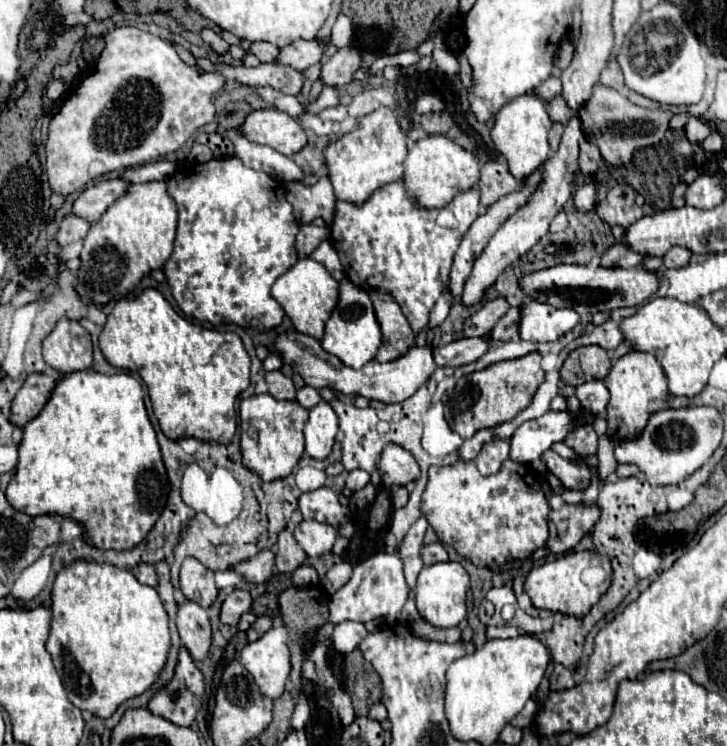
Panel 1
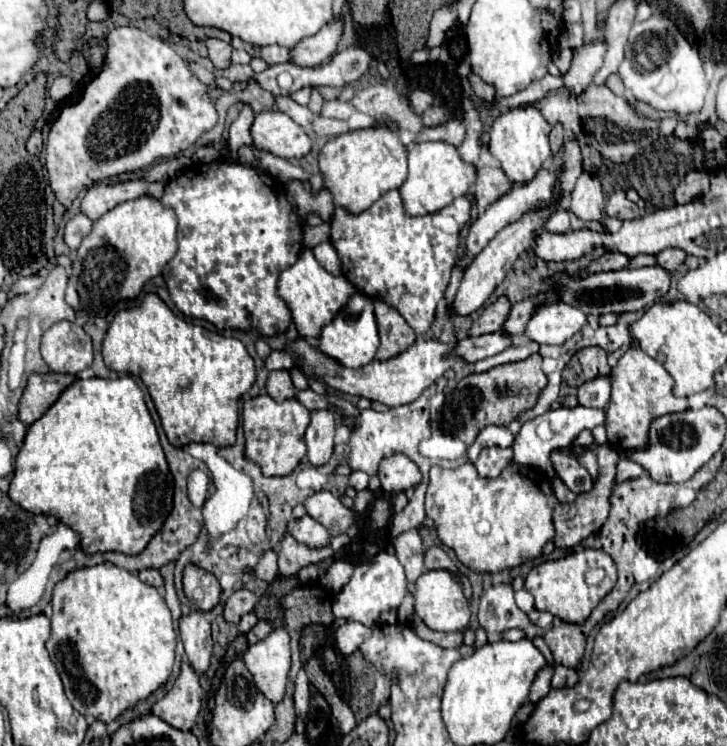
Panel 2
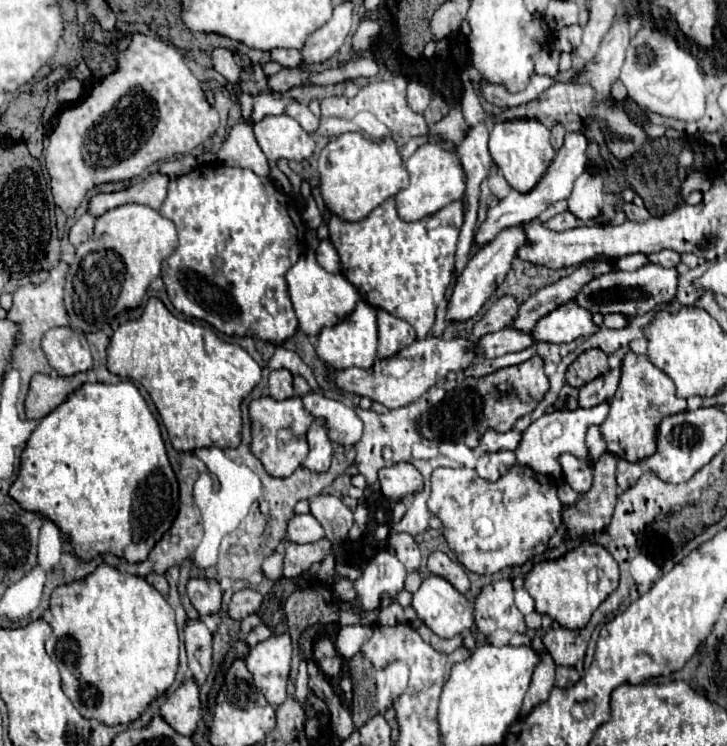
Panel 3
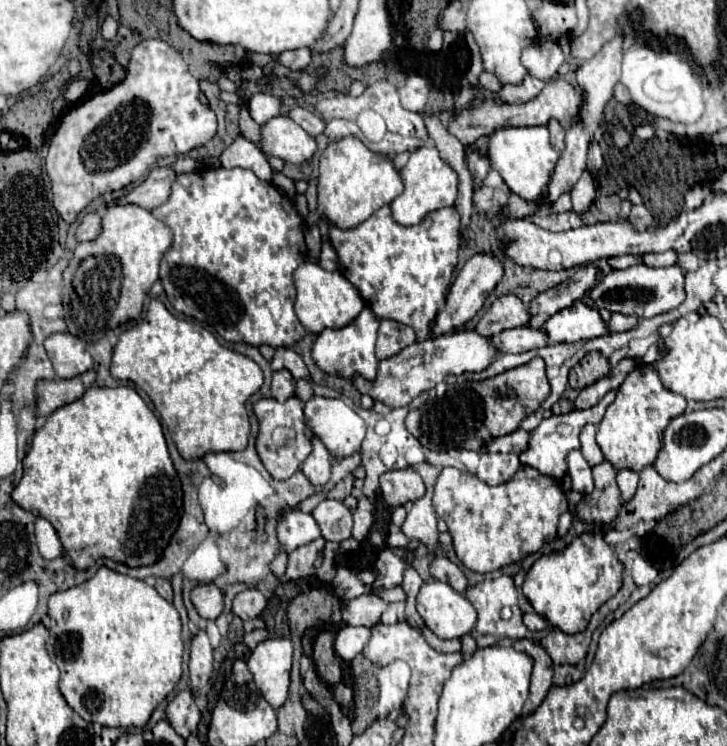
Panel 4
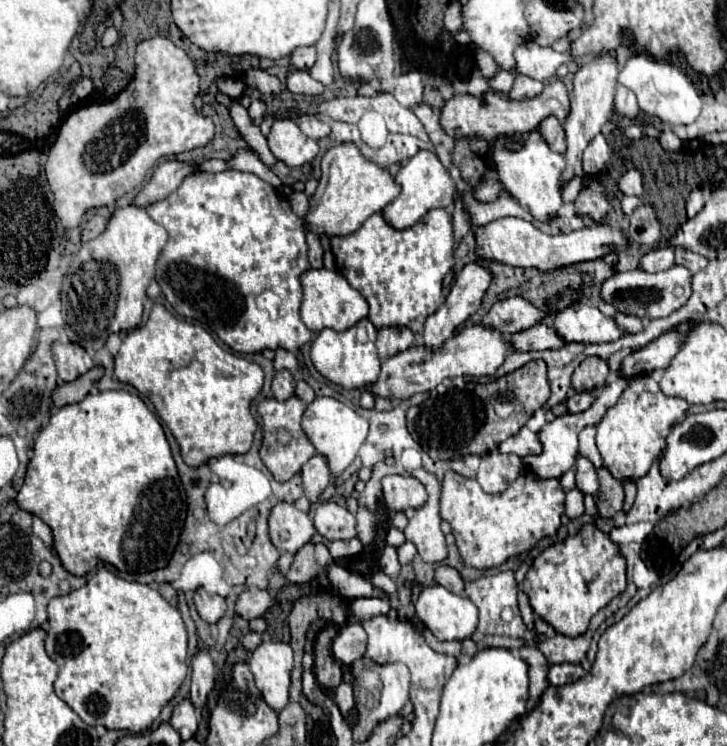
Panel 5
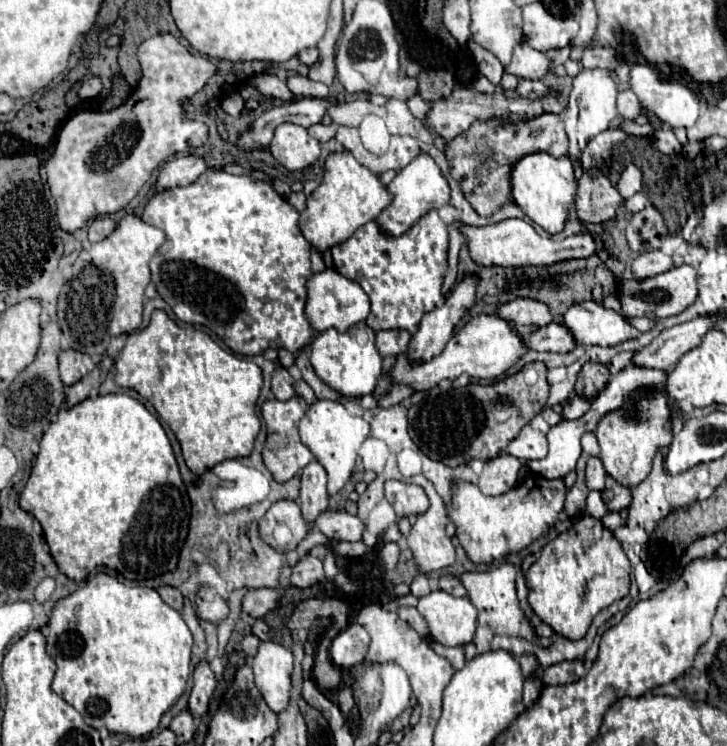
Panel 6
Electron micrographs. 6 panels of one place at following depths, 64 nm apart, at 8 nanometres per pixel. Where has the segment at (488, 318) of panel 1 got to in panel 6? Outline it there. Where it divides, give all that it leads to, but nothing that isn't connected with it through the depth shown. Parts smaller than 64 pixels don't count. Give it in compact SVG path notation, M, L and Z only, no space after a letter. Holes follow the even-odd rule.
M516 298L500 306L498 314L502 318L508 318L516 326L516 330L520 330L520 334L524 336L534 334L536 330L548 326L554 320L552 310L546 304L536 302L532 298Z

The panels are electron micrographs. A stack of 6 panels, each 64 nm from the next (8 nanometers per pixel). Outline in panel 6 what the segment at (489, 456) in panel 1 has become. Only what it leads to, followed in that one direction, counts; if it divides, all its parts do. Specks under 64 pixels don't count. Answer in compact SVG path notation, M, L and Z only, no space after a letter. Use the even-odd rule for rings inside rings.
M500 454L498 458L484 464L484 472L478 480L482 494L486 496L502 496L516 486L520 470L520 460L510 454Z

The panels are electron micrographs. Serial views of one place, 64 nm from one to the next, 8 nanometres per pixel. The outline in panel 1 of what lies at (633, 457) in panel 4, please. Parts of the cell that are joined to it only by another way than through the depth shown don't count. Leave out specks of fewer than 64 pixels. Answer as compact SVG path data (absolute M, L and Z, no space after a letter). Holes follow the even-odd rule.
M630 350L626 356L622 356L604 378L604 384L610 390L610 402L606 408L608 438L612 438L614 442L638 438L644 426L648 424L648 418L660 410L688 406L686 398L676 398L668 392L668 378L660 362L652 354L646 354L646 352Z

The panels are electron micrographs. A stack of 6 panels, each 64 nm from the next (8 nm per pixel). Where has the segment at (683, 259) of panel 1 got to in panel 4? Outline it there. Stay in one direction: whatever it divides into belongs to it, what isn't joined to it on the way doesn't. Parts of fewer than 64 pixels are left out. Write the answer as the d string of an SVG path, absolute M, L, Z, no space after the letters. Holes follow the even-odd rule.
M666 250L666 252L660 252L660 254L644 254L642 260L646 266L650 268L668 268L668 266L674 266L676 264L676 252L674 250Z

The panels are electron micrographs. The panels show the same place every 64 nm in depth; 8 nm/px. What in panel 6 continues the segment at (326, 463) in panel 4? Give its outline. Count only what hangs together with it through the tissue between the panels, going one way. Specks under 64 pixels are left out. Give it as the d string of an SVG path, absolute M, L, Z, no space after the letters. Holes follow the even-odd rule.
M312 460L302 472L300 500L302 516L310 526L314 526L316 518L330 506L330 496L326 492L326 470L316 460Z

